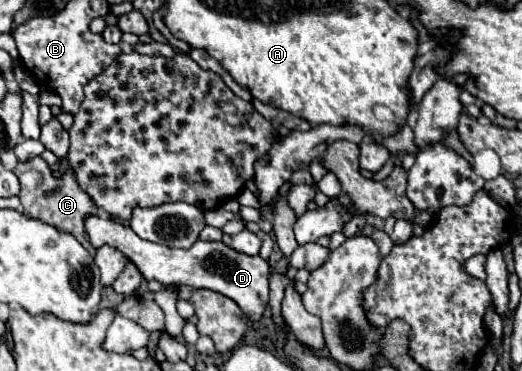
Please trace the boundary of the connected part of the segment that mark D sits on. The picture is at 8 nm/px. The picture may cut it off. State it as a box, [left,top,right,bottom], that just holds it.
[85,215,269,321]

